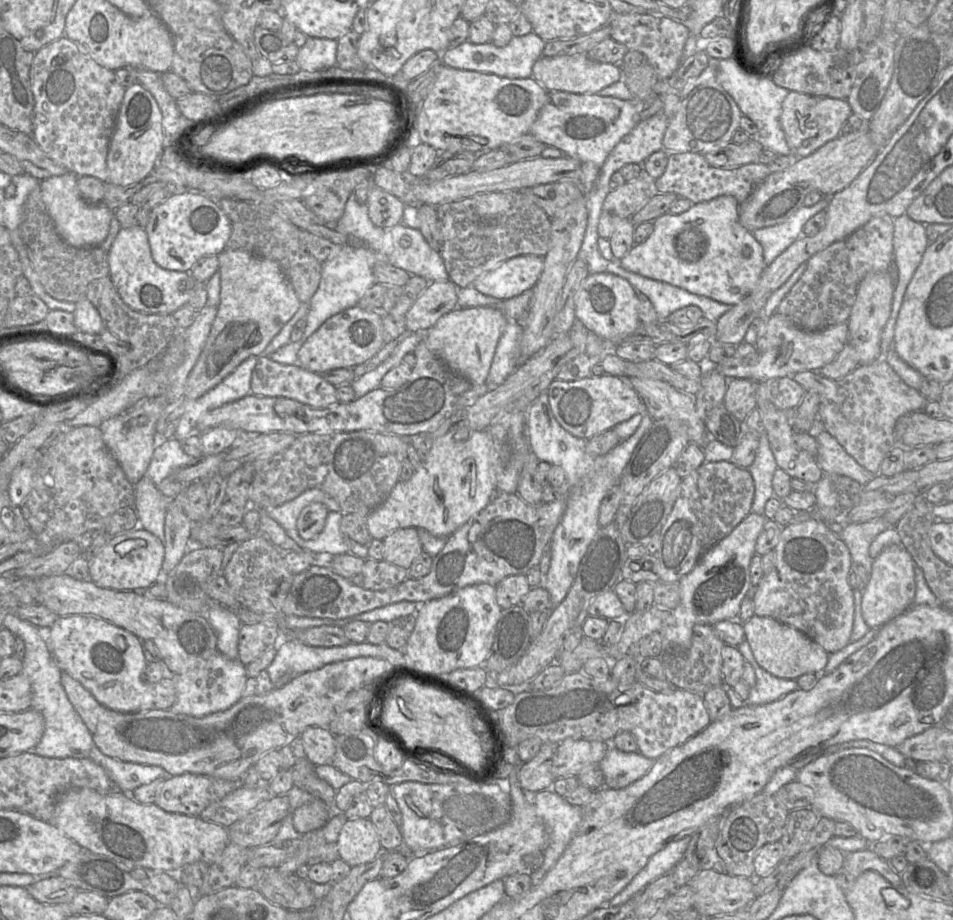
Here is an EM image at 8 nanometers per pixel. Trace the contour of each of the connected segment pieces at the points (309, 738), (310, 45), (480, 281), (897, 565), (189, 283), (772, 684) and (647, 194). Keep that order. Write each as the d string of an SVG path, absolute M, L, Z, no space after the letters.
M309 727L299 738L304 747L306 759L314 766L332 764L336 749L335 736L327 727Z
M308 37L295 58L303 71L313 72L336 66L337 40Z
M519 255L477 277L472 287L497 299L511 299L532 289L544 268L544 257Z
M900 544L886 547L873 559L871 575L861 599L862 617L870 629L879 629L914 604L914 567L911 555Z
M140 226L121 228L108 252L108 264L110 279L124 303L146 314L171 315L189 301L196 283L190 272L163 269L155 263L146 231Z
M746 640L742 641L736 647L747 663L751 664L756 676L756 683L751 688L748 699L745 700L746 704L762 705L771 703L799 689L796 680L779 678L763 669L757 663L750 645Z
M645 173L623 186L613 188L607 194L598 223L599 238L609 239L614 232L610 216L615 214L622 219L630 219L640 211L650 199L658 194L655 180Z

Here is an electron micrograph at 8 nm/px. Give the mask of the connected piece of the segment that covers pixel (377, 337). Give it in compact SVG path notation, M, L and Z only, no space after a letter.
M354 306L327 319L303 342L298 351L298 365L318 374L353 368L373 357L384 344L382 314Z

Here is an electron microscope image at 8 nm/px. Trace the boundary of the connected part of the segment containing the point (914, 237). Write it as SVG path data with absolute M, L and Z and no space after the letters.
M903 214L893 218L893 264L897 272L890 317L881 335L882 356L894 348L895 325L906 288L930 241L926 226Z

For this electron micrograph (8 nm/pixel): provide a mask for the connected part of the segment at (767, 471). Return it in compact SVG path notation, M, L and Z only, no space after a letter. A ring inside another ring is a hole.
M764 431L756 451L754 462L747 468L754 482L755 492L751 512L764 514L766 502L774 497L772 478L778 468Z

